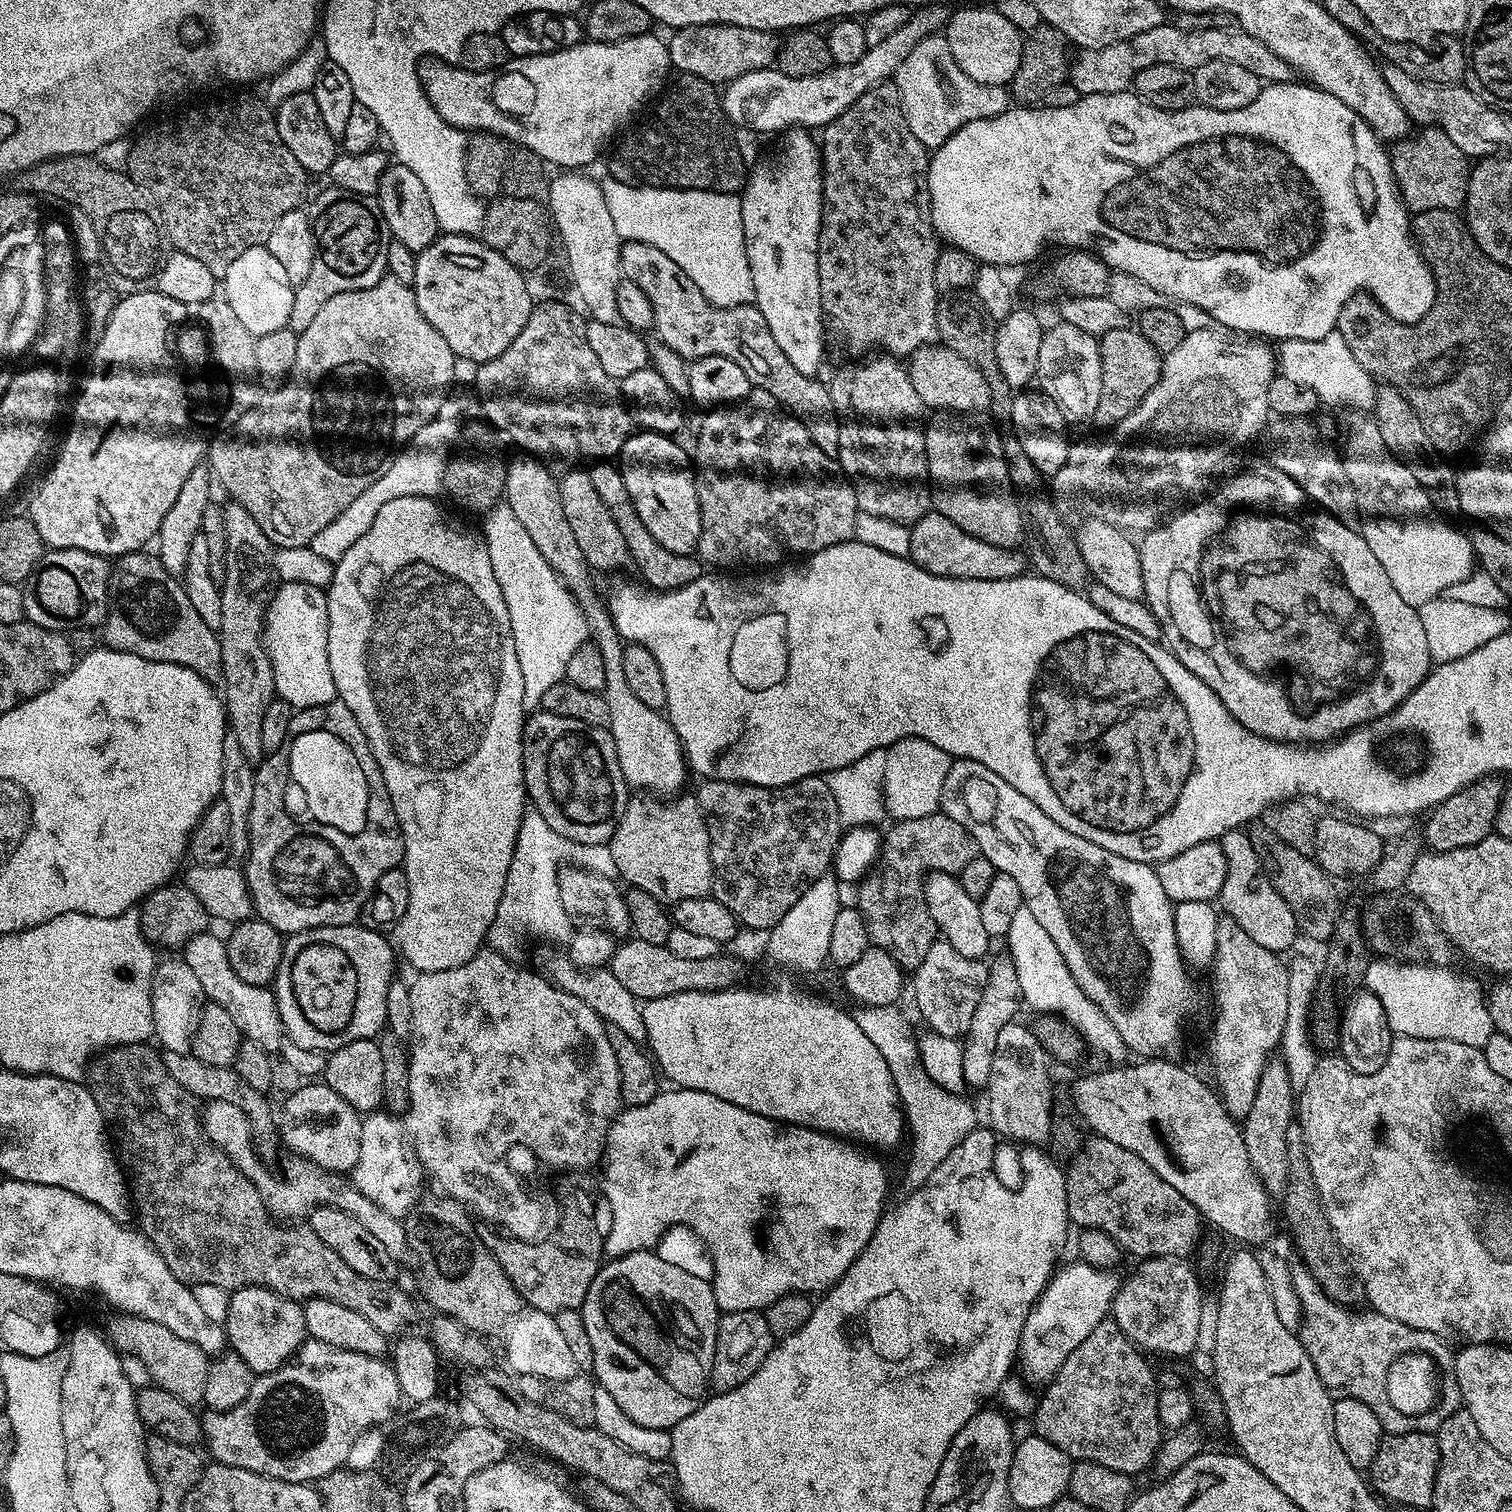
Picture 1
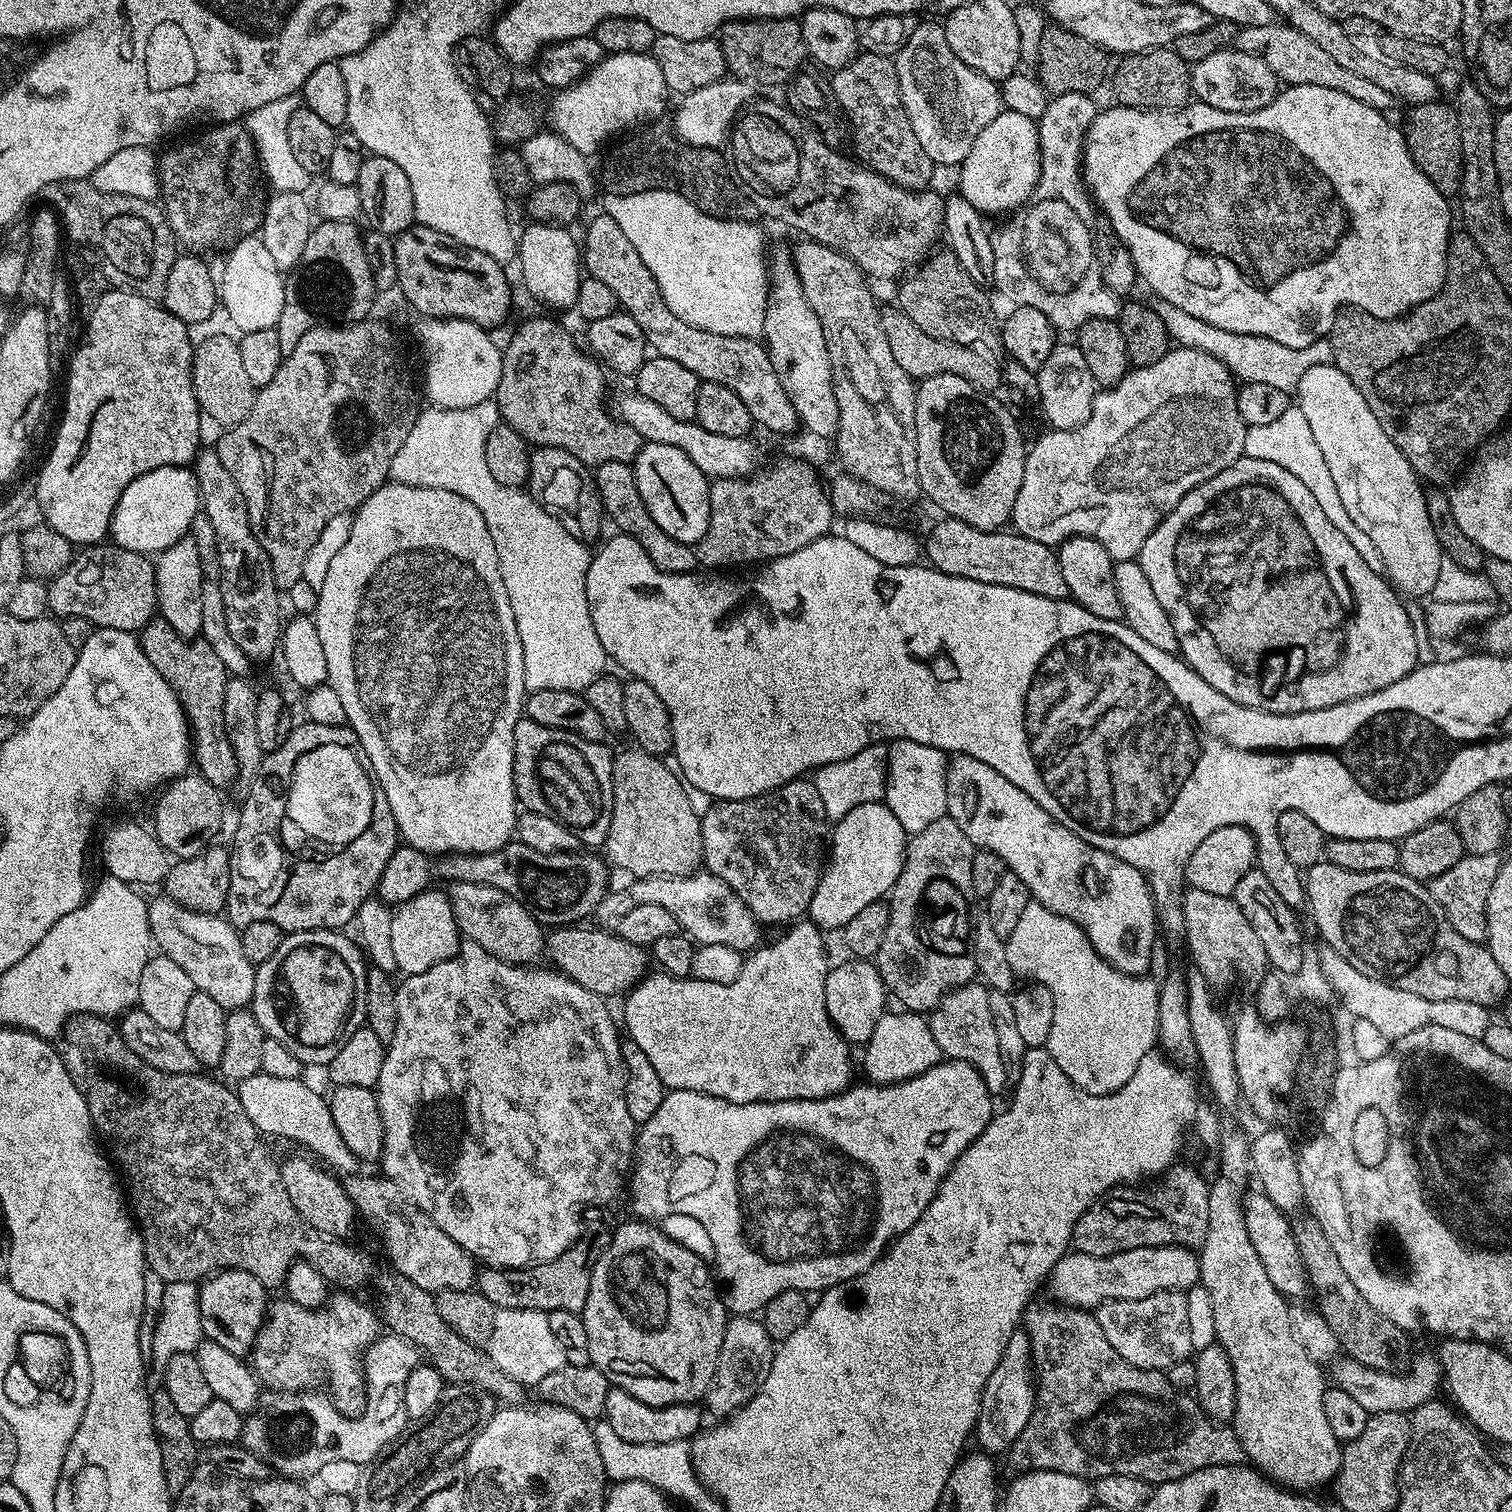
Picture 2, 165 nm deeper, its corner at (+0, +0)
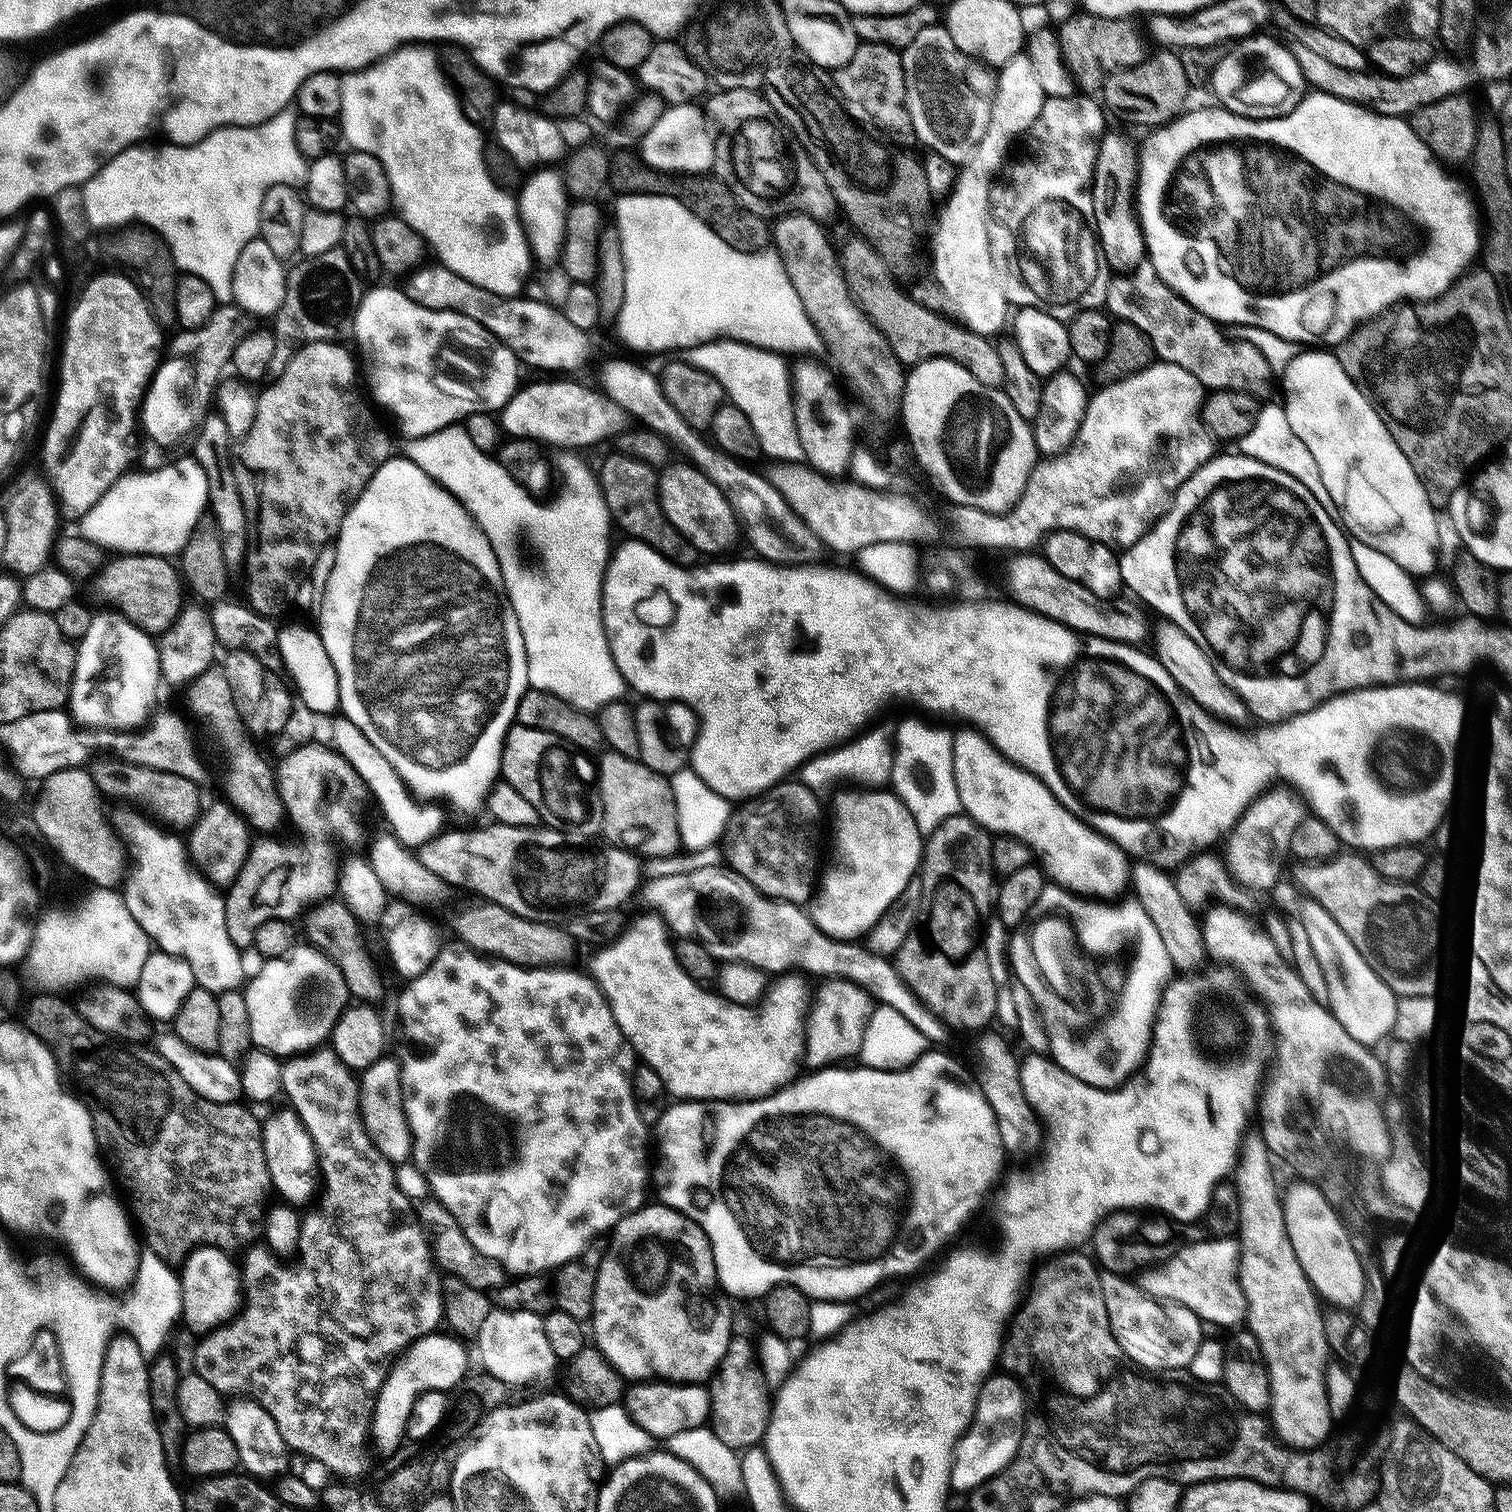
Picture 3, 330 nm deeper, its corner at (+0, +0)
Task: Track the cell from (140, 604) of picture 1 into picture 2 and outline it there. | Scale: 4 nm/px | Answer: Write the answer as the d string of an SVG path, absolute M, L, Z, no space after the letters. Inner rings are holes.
M154 618L145 628L138 633L140 649L150 658L154 670L166 678L166 682L176 691L176 697L184 707L184 715L188 717L190 725L190 739L192 741L192 755L194 764L198 767L199 775L205 776L215 788L227 790L233 783L237 783L240 771L238 770L238 758L234 758L234 750L230 746L230 738L226 732L226 721L222 718L222 694L226 694L226 682L228 671L222 666L222 658L210 650L210 646L203 642L193 642L191 639L176 633L163 618Z

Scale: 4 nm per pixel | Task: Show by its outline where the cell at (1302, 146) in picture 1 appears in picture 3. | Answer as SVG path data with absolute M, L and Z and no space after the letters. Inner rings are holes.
M1319 90L1305 95L1304 99L1300 101L1300 105L1293 112L1289 112L1286 116L1275 116L1273 120L1252 120L1248 116L1235 116L1223 106L1215 107L1200 108L1197 112L1185 111L1177 116L1175 120L1157 127L1153 131L1156 133L1145 142L1144 149L1141 147L1138 152L1138 187L1134 197L1137 209L1144 210L1144 207L1148 207L1148 212L1152 215L1152 232L1150 228L1150 247L1146 252L1147 259L1154 266L1156 273L1162 278L1162 282L1166 282L1166 286L1173 288L1187 304L1194 306L1210 319L1224 326L1245 324L1246 326L1261 327L1262 330L1268 330L1271 334L1278 335L1279 338L1292 340L1296 345L1308 346L1311 345L1308 344L1311 340L1316 340L1319 336L1327 334L1328 327L1331 326L1332 319L1336 316L1337 341L1343 342L1362 324L1371 320L1373 316L1378 316L1381 312L1388 311L1389 308L1401 303L1403 300L1415 302L1418 300L1433 300L1434 297L1441 296L1451 284L1456 283L1461 276L1465 275L1473 267L1472 259L1476 255L1477 257L1481 255L1482 224L1481 221L1480 224L1476 221L1476 212L1478 216L1477 205L1476 208L1472 205L1471 194L1454 177L1447 176L1444 173L1445 165L1433 156L1432 151L1422 142L1422 138L1418 138L1418 134L1414 134L1411 123L1407 119L1398 116L1379 116L1377 112L1362 108L1359 104L1351 104L1345 100L1327 96L1327 94Z

